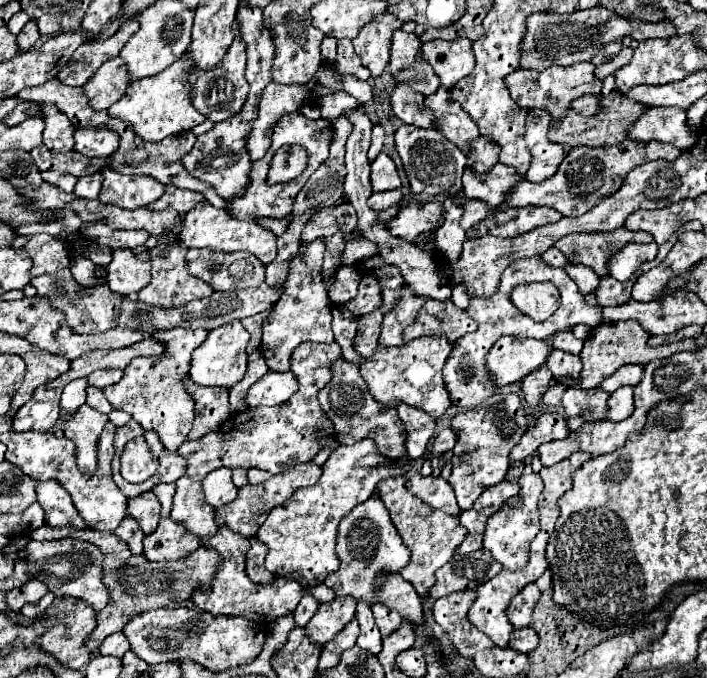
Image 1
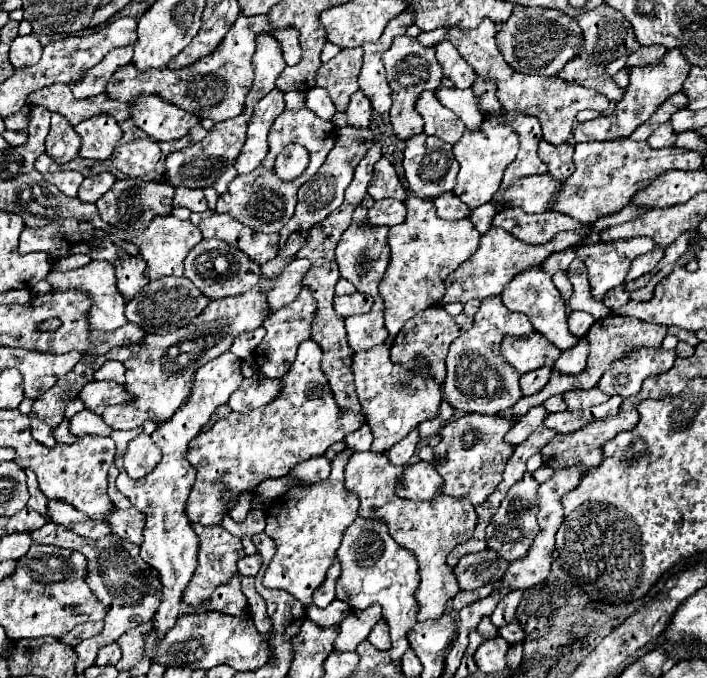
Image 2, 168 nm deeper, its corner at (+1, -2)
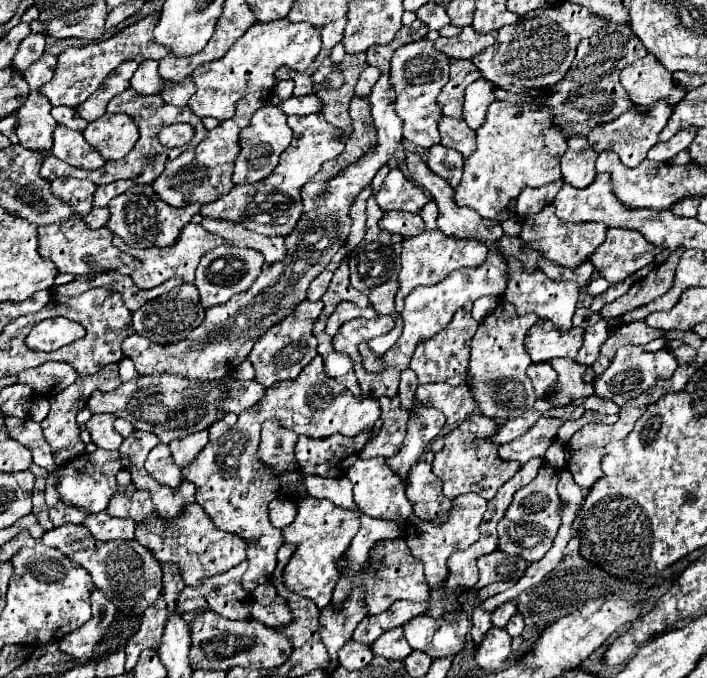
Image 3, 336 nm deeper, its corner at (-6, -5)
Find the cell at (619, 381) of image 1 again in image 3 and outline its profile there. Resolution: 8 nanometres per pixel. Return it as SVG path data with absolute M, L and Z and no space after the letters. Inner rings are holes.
M636 345L620 347L620 351L612 359L610 367L594 383L594 393L598 397L614 401L618 407L624 407L626 401L630 401L636 395L644 393L646 389L654 387L658 379L670 379L676 369L678 369L678 361L676 361L676 357L674 357L674 353L670 349L660 349L656 353L648 353L648 351L644 351L642 347L636 347Z

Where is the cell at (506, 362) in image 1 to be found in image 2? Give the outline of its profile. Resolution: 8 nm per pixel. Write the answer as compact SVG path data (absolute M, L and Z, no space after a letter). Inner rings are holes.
M533 330L527 336L505 336L501 354L519 374L525 374L541 368L547 362L555 362L561 356L561 350Z

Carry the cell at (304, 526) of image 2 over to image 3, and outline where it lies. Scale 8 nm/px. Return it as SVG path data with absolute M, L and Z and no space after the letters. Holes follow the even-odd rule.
M304 497L298 503L296 519L282 529L284 543L294 543L296 551L292 553L288 565L284 567L284 585L288 591L312 599L320 609L324 609L332 599L332 589L338 581L338 559L350 547L352 537L360 529L360 511L344 509L334 505L328 499Z

